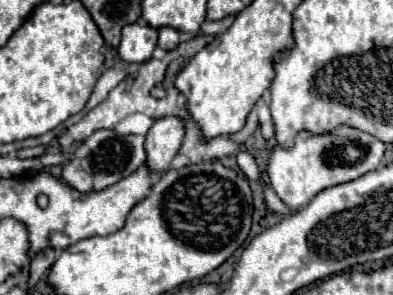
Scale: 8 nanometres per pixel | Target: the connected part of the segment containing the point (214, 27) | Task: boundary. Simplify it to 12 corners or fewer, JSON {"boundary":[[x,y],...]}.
{"boundary":[[233,16],[207,20],[201,24],[199,36],[219,36],[231,24]]}

